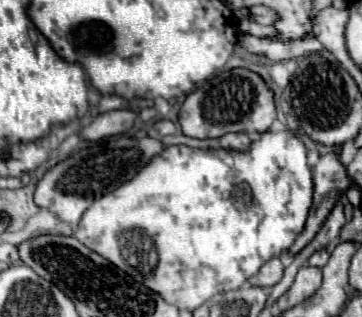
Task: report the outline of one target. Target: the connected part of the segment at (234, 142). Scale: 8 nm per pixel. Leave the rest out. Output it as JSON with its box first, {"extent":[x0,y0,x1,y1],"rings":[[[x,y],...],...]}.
{"extent":[218,134,250,150],"rings":[[[224,134],[218,138],[220,148],[234,148],[234,150],[248,150],[250,146],[250,136],[248,134]]]}

